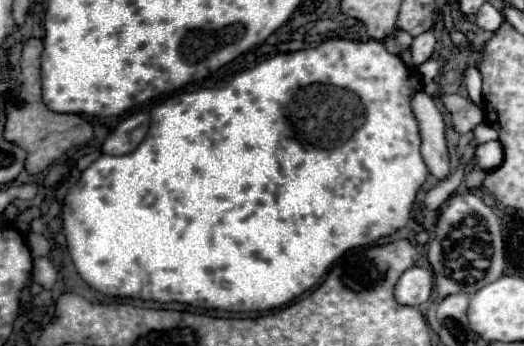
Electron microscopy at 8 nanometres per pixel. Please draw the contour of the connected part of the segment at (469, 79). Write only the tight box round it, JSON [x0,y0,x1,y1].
[464,66,484,108]

